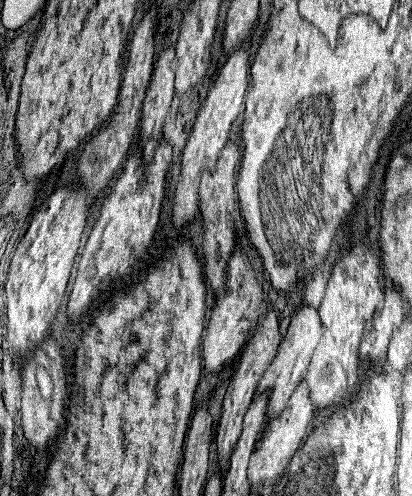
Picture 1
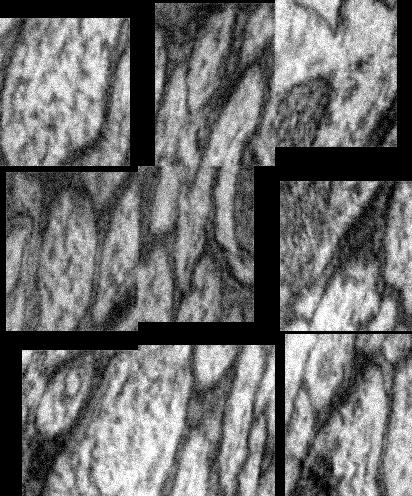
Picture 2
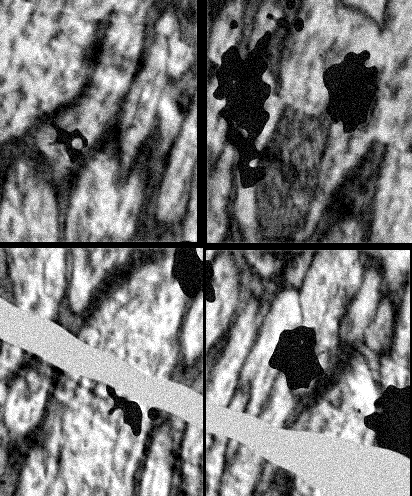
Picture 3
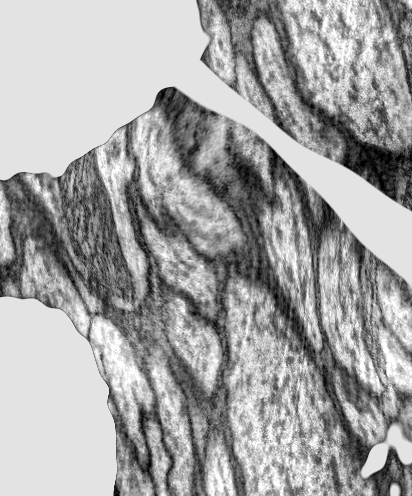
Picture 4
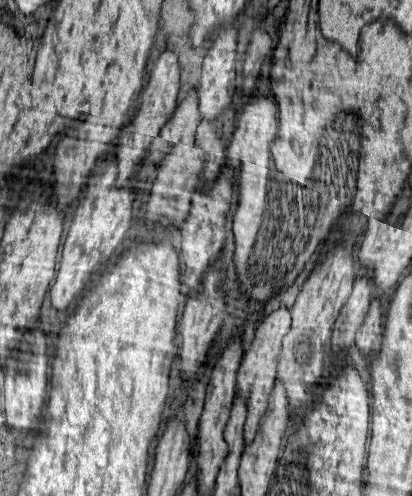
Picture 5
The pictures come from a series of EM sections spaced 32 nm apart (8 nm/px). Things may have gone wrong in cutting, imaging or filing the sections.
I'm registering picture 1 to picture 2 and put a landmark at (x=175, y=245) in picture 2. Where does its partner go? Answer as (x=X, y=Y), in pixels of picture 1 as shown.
(x=202, y=239)

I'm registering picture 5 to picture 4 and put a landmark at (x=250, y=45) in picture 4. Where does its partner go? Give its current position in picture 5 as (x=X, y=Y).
(x=180, y=78)

